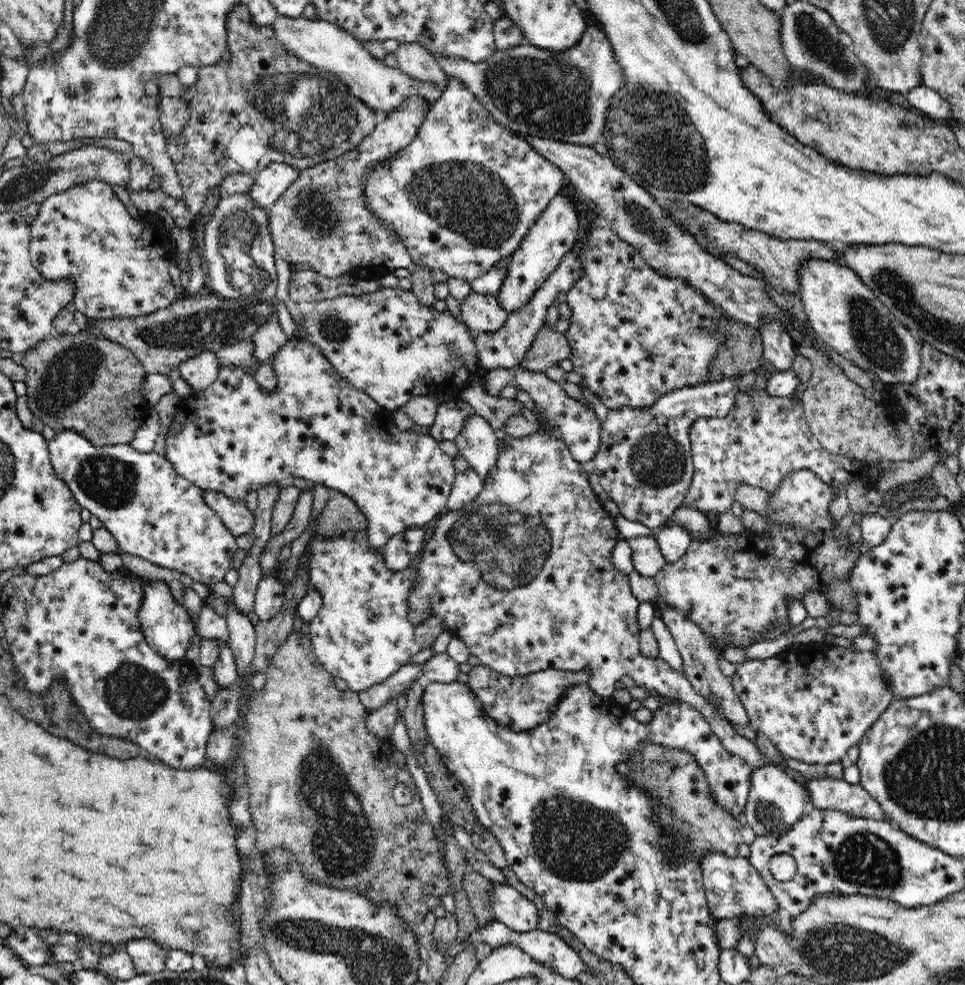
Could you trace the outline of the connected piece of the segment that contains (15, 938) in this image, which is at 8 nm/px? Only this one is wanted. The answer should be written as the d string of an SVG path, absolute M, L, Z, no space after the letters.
M19 928L2 941L24 965L42 966L52 958L52 947L43 941L44 934L40 930Z

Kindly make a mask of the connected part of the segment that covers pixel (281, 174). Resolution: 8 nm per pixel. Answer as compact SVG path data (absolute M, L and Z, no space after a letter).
M284 161L268 163L262 170L256 172L255 182L248 193L257 206L268 208L278 201L292 182L298 180L298 176L300 169L290 163Z

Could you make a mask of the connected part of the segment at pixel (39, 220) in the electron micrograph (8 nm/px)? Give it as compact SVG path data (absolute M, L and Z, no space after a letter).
M88 179L86 182L76 183L68 187L65 191L58 194L52 194L45 198L41 203L40 211L34 218L29 219L29 228L31 238L29 244L29 255L33 262L33 267L37 268L46 280L72 278L75 283L73 305L78 312L82 312L87 318L104 319L104 318L137 318L153 314L156 310L169 308L174 301L180 297L176 293L176 288L172 284L170 277L169 259L171 255L176 255L175 245L172 243L169 232L166 232L162 225L156 224L153 214L142 214L142 218L132 218L132 214L128 213L124 204L111 191L109 183L105 183L102 179Z

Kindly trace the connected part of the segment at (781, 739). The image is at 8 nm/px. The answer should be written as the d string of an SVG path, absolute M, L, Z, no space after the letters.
M824 640L794 645L776 658L748 659L738 664L730 679L752 725L766 734L782 755L804 764L839 762L896 700L894 687L886 679L878 654L828 646Z

